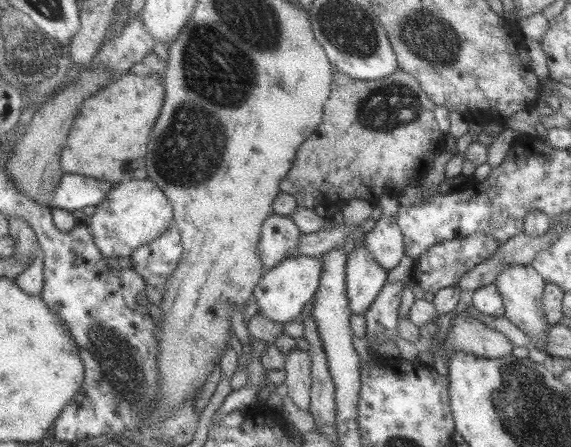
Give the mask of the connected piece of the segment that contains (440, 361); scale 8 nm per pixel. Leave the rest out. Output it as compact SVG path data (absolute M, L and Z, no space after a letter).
M461 312L453 318L453 326L444 337L441 351L435 353L434 370L447 374L446 358L449 353L461 351L483 358L511 355L514 346L502 333L485 326L470 314Z

